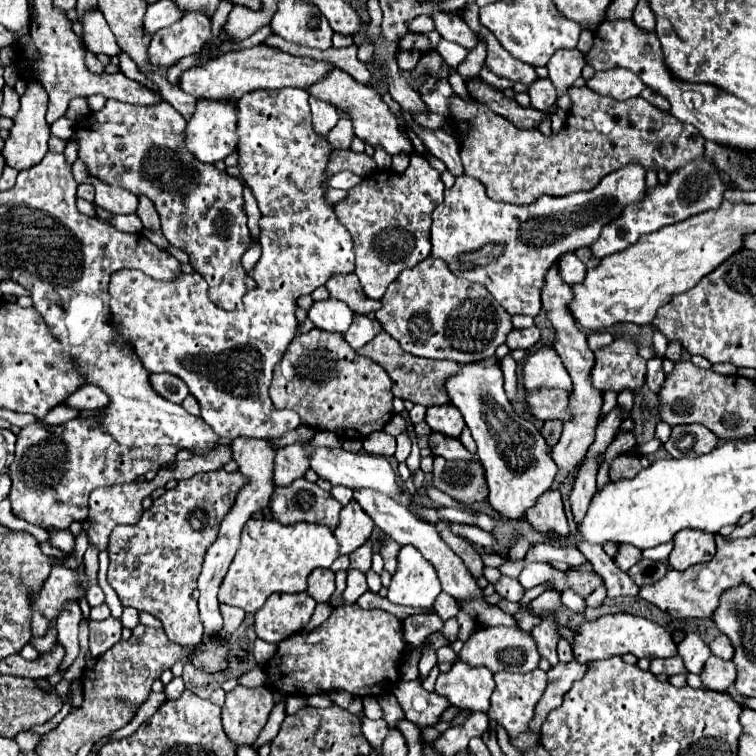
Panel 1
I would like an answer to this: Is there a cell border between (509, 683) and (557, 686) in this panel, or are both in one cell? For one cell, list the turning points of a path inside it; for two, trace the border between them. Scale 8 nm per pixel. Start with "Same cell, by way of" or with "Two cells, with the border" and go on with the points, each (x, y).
Two cells, with the border (530, 724), (532, 718), (535, 717), (536, 704), (540, 701), (540, 698), (543, 698), (544, 690), (548, 685), (546, 672)

